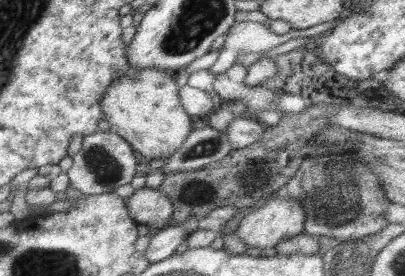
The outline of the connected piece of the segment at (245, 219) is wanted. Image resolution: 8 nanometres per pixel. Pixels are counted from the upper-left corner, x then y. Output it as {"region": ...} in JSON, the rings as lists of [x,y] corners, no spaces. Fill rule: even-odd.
{"region":[[[278,197],[266,199],[259,208],[244,211],[232,225],[238,241],[253,248],[275,248],[279,240],[292,238],[303,232],[304,209],[293,198]]]}

